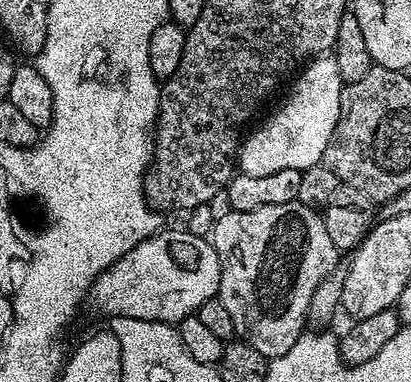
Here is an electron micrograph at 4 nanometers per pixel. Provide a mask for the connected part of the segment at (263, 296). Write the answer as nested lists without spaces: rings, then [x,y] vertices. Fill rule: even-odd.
[[[297,202],[284,206],[260,206],[260,210],[247,212],[223,211],[214,222],[212,243],[220,262],[220,286],[217,299],[224,302],[232,318],[237,339],[243,340],[252,350],[260,350],[267,361],[288,354],[292,346],[307,331],[307,316],[312,294],[322,279],[339,263],[340,253],[332,246],[328,230],[324,230],[321,215],[315,209]]]

